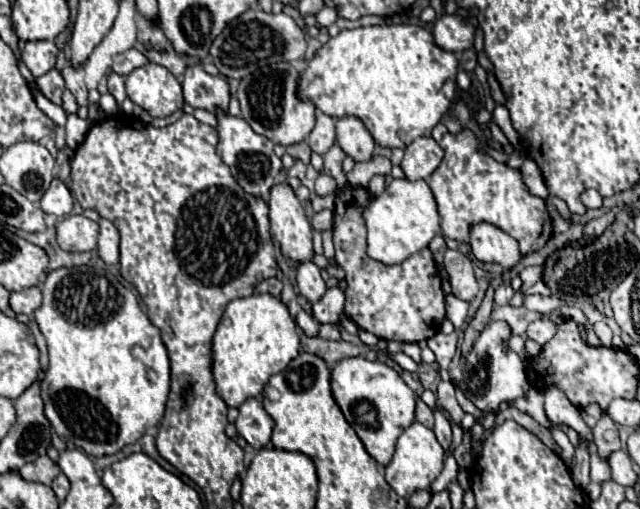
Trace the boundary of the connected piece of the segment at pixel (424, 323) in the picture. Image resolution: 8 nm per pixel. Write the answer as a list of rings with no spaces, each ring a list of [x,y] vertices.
[[[346,187],[338,191],[334,209],[334,247],[336,263],[346,271],[348,289],[344,313],[364,331],[374,333],[380,339],[394,339],[404,343],[420,343],[440,331],[446,317],[444,293],[440,287],[440,275],[432,253],[424,247],[400,265],[386,267],[366,255],[366,225],[362,209],[372,201],[368,189]]]

